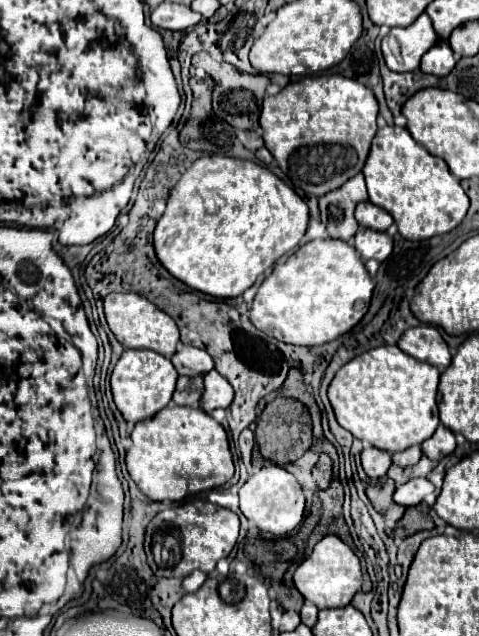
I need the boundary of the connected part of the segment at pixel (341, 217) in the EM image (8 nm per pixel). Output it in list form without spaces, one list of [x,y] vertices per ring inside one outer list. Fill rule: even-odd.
[[[363,173],[351,177],[339,189],[319,199],[321,221],[333,239],[351,241],[355,237],[359,223],[353,217],[353,211],[355,211],[355,205],[365,199],[367,199],[367,189],[365,189]]]

